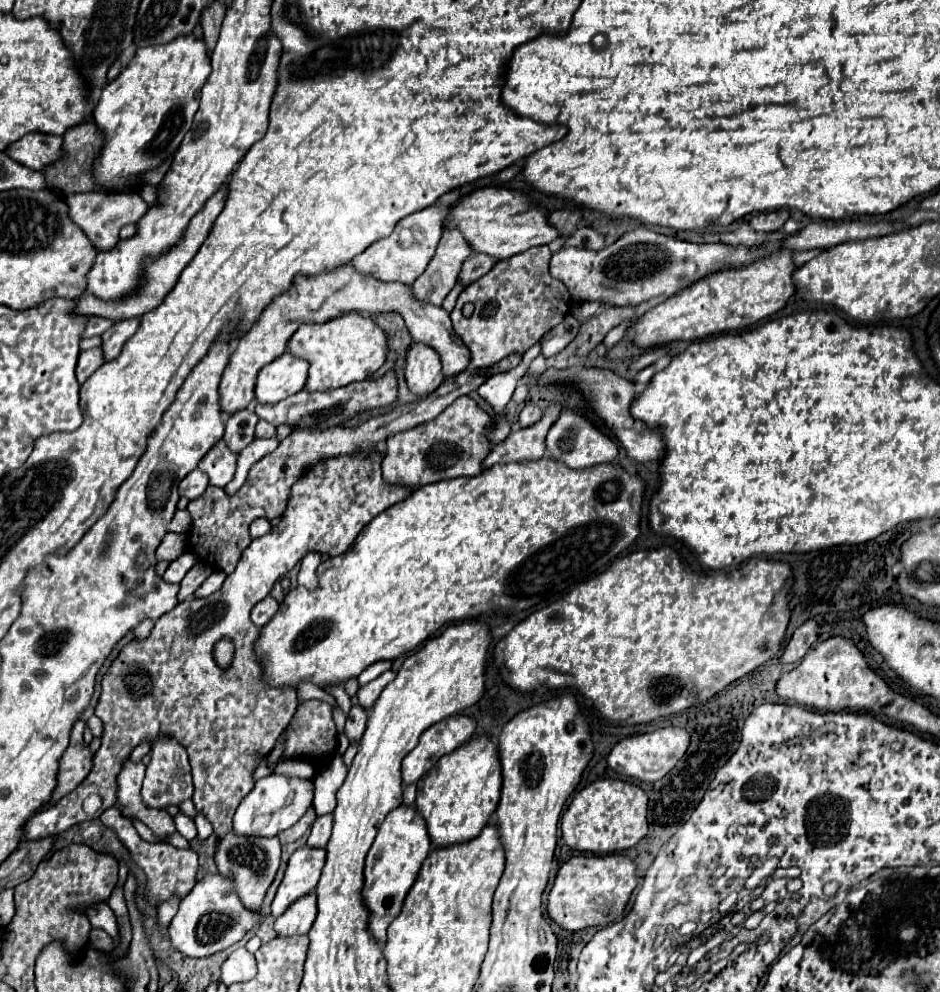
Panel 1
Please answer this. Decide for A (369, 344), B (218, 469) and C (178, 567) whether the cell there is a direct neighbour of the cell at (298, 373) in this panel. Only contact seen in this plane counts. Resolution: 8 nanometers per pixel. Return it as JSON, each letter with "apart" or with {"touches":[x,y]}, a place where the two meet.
{"A":{"touches":[306,361]},"B":"apart","C":"apart"}

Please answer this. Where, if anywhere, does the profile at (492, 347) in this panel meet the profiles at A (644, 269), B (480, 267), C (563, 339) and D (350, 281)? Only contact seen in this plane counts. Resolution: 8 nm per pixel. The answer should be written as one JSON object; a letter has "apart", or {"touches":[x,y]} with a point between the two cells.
{"A":{"touches":[558,279]},"B":{"touches":[482,275]},"C":{"touches":[554,326]},"D":{"touches":[460,338]}}

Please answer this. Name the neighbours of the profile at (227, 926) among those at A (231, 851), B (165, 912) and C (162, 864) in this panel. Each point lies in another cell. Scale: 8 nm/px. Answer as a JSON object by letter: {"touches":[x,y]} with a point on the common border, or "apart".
{"A":{"touches":[236,891]},"B":{"touches":[176,912]},"C":{"touches":[191,889]}}

